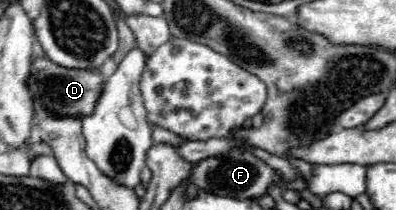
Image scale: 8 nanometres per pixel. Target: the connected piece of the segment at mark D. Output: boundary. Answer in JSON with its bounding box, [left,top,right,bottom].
[26,57,104,117]

